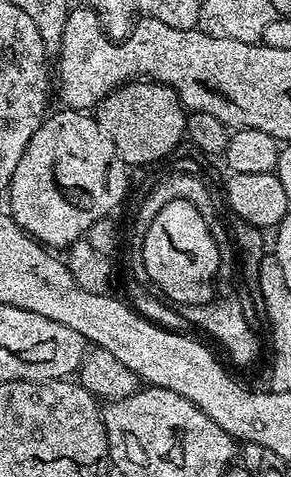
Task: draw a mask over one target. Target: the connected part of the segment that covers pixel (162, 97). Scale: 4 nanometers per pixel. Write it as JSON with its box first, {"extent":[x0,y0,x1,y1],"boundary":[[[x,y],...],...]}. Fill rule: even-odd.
{"extent":[92,81,186,166],"boundary":[[[128,81],[111,91],[93,110],[92,116],[105,131],[127,166],[150,165],[166,157],[186,136],[186,115],[182,100],[172,87],[158,81]]]}

